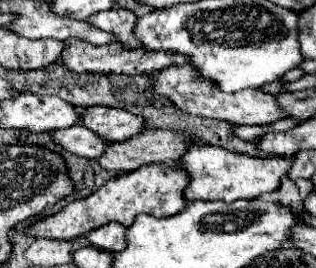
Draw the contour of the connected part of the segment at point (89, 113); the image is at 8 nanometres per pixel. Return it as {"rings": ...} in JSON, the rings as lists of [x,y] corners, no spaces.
{"rings":[[[90,107],[82,111],[82,125],[104,137],[112,143],[122,143],[130,135],[138,135],[144,131],[144,119],[130,115],[126,109],[110,109],[110,107]]]}

